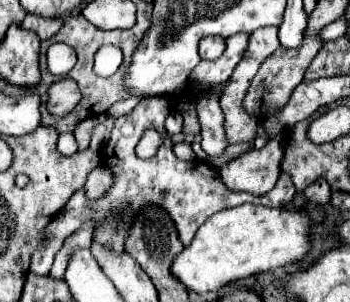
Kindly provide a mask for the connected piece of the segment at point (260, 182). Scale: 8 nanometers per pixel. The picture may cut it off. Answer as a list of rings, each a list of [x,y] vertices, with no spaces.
[[[287,131],[269,139],[263,149],[253,149],[225,163],[219,173],[231,191],[247,191],[253,195],[269,193],[279,179],[279,163],[285,153]]]

